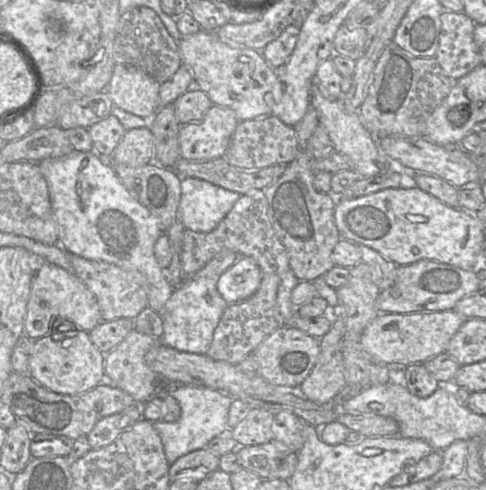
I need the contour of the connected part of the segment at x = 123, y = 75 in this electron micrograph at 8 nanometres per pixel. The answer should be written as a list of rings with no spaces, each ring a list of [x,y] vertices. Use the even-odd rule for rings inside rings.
[[[116,64],[106,91],[115,106],[151,119],[160,108],[160,85],[141,68]]]

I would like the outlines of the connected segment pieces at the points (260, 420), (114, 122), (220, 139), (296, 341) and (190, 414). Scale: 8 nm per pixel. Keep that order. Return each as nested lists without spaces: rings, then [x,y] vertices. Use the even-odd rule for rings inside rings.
[[[252,408],[232,428],[233,438],[239,446],[251,446],[270,442],[273,438],[275,414],[261,408]]]
[[[113,114],[93,124],[88,130],[93,140],[94,151],[104,159],[111,159],[116,146],[126,132]]]
[[[212,105],[201,119],[181,125],[181,157],[187,160],[224,157],[239,122],[231,108]]]
[[[281,326],[268,335],[252,353],[258,363],[257,374],[273,385],[298,389],[316,363],[319,340],[300,329]]]
[[[187,384],[178,385],[172,390],[171,395],[181,407],[180,418],[174,422],[164,420],[151,422],[161,438],[169,465],[187,453],[205,448],[211,439],[229,429],[228,412],[233,401],[233,397],[218,390]]]

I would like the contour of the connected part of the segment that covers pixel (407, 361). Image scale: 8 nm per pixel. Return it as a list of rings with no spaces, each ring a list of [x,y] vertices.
[[[454,310],[410,314],[380,313],[365,327],[361,343],[377,362],[386,365],[400,363],[406,366],[423,364],[428,359],[446,352],[449,341],[466,320]]]

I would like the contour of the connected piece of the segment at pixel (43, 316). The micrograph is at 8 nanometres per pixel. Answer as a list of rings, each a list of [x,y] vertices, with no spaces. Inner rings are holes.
[[[42,262],[31,282],[31,292],[24,319],[24,334],[31,339],[51,336],[51,325],[57,319],[68,320],[90,332],[102,322],[95,295],[74,274],[49,262]]]

